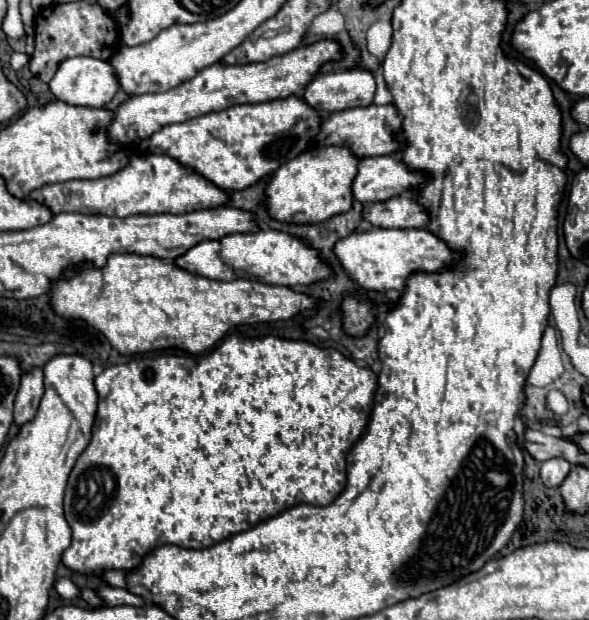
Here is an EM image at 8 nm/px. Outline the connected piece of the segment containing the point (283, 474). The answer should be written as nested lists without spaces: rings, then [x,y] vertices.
[[[235,332],[227,336],[217,348],[201,356],[159,354],[137,358],[127,364],[109,366],[95,378],[95,390],[99,402],[91,442],[77,458],[77,464],[71,470],[69,484],[65,490],[65,518],[73,530],[73,540],[71,546],[63,552],[63,564],[71,570],[97,576],[103,570],[133,570],[141,564],[147,550],[153,550],[153,546],[157,544],[171,542],[183,548],[213,546],[215,542],[221,542],[231,534],[249,530],[257,522],[277,516],[279,512],[295,504],[331,504],[347,484],[345,456],[367,428],[369,414],[373,408],[373,396],[377,390],[377,374],[373,374],[371,368],[359,366],[353,360],[345,358],[335,348],[319,348],[305,340],[287,340],[277,336],[245,338],[239,332]]]

